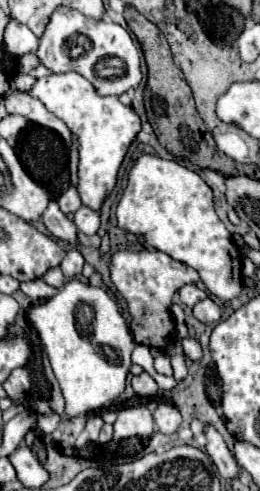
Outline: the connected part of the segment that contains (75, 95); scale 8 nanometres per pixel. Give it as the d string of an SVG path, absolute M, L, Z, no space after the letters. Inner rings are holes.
M74 71L40 77L36 79L36 83L28 93L40 99L44 107L56 117L60 117L68 125L68 129L76 135L79 153L78 191L86 207L100 211L105 198L116 185L118 169L124 155L130 143L134 141L136 133L140 131L140 117L134 113L134 109L122 105L116 95L108 95L108 97L96 95L94 87ZM90 183L92 183L92 191L90 191Z

